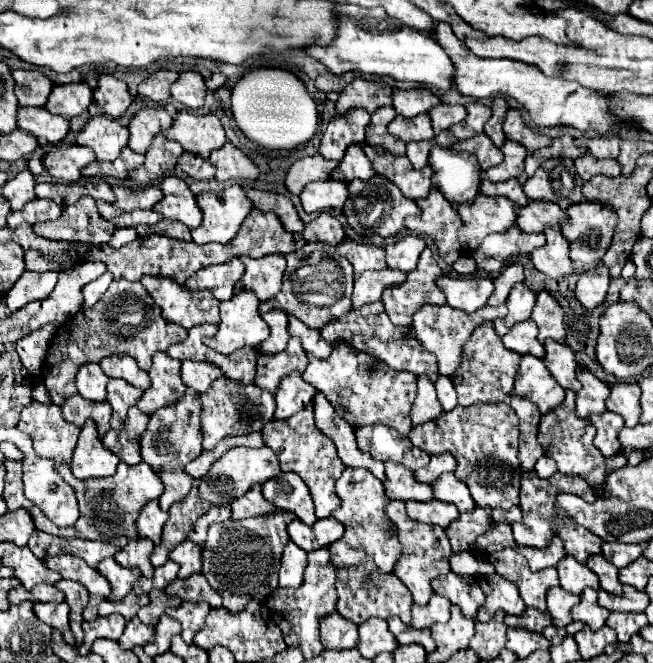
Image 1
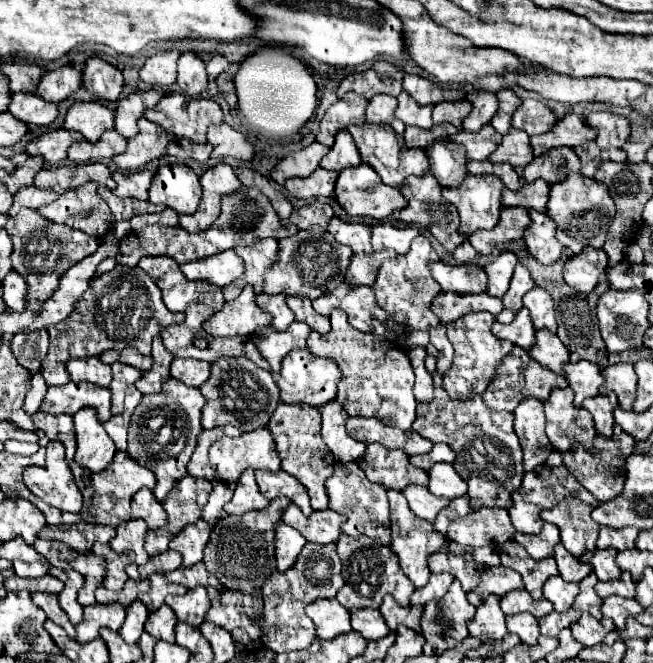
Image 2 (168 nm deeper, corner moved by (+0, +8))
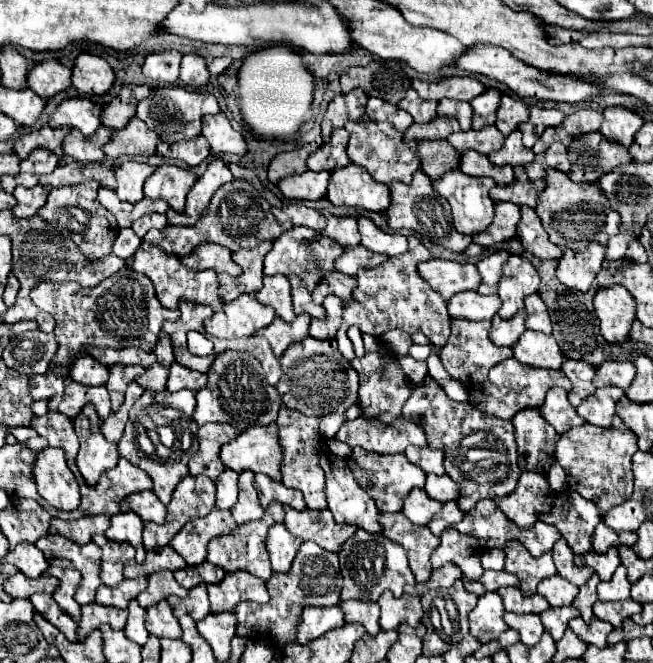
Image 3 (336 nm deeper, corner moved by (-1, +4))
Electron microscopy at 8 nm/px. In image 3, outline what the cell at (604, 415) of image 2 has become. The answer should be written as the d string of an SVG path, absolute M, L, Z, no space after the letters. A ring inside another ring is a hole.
M615 386L599 388L595 394L587 396L587 400L583 400L581 406L577 406L577 414L593 426L609 428L611 418L615 414L615 404L621 396L623 396L621 388L615 388Z

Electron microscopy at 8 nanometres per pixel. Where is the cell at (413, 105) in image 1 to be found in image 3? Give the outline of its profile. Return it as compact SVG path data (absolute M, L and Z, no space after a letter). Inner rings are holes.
M470 77L443 78L435 82L413 80L413 88L425 100L441 100L447 97L468 102L485 90L481 82Z

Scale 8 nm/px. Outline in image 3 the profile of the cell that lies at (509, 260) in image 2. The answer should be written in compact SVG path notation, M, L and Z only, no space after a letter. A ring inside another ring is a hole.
M499 250L499 252L493 252L485 258L481 258L475 266L483 278L481 286L477 288L477 292L481 294L495 294L497 292L497 282L499 282L499 270L503 268L503 262L507 260L509 252L505 250Z

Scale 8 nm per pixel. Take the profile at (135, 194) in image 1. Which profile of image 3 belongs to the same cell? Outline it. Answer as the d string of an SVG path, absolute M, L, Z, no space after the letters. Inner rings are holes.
M127 160L121 166L115 168L115 178L117 178L117 196L119 200L127 202L137 202L143 198L143 182L155 172L155 166L141 164Z

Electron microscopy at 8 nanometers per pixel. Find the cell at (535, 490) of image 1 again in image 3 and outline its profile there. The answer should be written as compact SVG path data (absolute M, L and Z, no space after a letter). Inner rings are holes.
M521 472L517 488L495 500L503 514L519 524L521 528L531 528L537 522L539 512L549 512L553 504L553 490L545 476L533 472Z

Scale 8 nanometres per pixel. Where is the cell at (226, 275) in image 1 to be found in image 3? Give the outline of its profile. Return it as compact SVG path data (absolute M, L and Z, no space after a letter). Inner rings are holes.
M199 244L191 254L183 256L181 262L187 268L195 270L215 270L215 272L227 272L229 276L239 276L241 268L231 260L231 250L221 244Z

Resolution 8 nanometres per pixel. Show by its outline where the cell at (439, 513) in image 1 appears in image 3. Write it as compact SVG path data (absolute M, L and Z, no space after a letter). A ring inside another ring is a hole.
M415 488L415 490L411 490L411 492L407 494L405 506L403 506L401 512L403 512L411 522L415 522L415 524L429 524L431 518L433 518L433 514L437 514L441 506L443 506L443 504L439 504L437 500L431 500L425 490Z

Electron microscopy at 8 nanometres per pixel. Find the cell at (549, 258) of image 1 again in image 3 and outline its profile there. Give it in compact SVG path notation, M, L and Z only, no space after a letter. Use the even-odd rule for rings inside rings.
M521 206L521 220L517 226L517 236L521 240L521 244L525 246L525 250L529 250L531 254L535 254L541 260L549 260L559 256L561 248L551 244L547 238L547 232L541 226L541 220L537 218L535 210L529 206Z

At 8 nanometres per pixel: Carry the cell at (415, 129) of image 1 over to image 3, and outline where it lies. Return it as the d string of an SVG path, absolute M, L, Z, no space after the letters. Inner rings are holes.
M413 88L407 90L407 96L399 102L399 108L407 110L415 122L431 122L435 120L435 108L437 108L437 102L433 100L423 100Z

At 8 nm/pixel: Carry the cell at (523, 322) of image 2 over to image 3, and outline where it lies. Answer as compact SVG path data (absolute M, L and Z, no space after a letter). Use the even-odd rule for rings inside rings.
M519 310L511 320L503 320L501 316L495 316L491 320L491 330L489 330L489 340L495 346L513 346L515 340L519 340L519 336L525 330L525 310Z

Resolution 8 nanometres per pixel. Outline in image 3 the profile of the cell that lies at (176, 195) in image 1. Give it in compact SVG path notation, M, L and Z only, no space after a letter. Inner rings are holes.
M159 166L147 180L145 180L145 196L147 198L163 198L175 212L183 212L185 196L195 184L197 176L179 166Z

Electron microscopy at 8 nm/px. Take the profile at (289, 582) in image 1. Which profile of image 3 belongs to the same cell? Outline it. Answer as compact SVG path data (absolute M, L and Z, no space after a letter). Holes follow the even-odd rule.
M273 524L267 532L267 552L271 556L271 566L275 572L289 572L295 552L303 540L293 536L283 524Z

